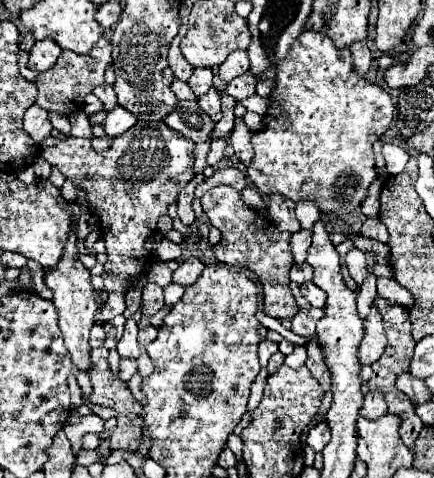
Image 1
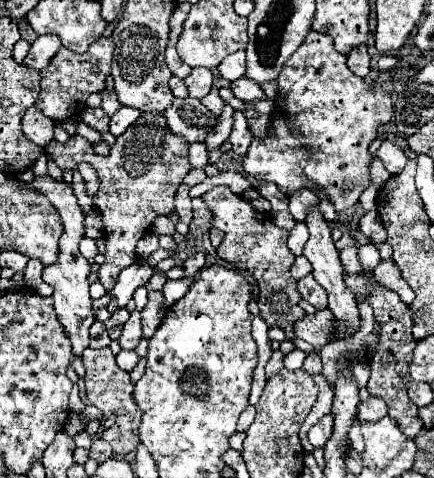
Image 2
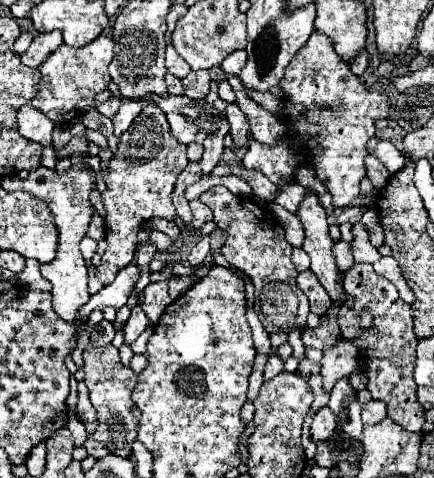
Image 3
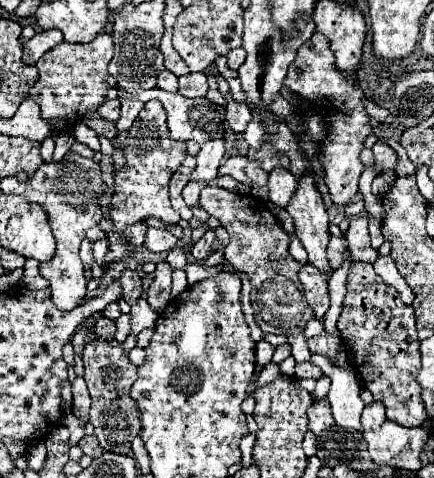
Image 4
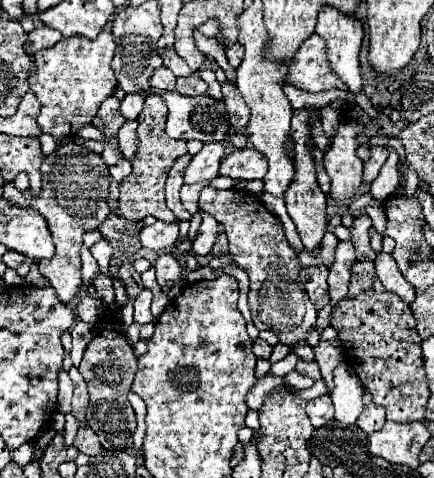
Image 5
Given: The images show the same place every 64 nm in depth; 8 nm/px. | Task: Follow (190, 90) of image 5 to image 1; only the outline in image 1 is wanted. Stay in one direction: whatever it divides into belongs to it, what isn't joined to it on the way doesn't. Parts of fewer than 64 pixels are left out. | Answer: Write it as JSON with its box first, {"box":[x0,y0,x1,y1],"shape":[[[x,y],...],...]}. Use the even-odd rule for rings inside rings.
{"box":[188,68,212,98],"shape":[[[194,68],[194,74],[188,80],[194,94],[200,98],[212,88],[212,70],[210,68]]]}

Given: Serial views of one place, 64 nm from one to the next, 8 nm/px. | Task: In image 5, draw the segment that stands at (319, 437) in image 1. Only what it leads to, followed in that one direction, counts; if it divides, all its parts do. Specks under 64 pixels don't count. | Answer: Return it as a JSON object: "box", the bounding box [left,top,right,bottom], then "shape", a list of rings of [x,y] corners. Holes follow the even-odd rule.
{"box":[306,394,334,428],"shape":[[[326,394],[326,396],[310,400],[308,406],[306,406],[306,414],[308,414],[308,418],[310,418],[314,428],[326,426],[334,418],[334,406],[332,406],[330,396]]]}

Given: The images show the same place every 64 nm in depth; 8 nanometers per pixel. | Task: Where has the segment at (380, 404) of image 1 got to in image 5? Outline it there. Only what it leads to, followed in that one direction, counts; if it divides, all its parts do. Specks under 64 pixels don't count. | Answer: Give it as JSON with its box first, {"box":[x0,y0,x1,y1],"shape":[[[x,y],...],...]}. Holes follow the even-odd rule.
{"box":[358,404,386,434],"shape":[[[368,404],[368,406],[362,410],[360,418],[358,418],[358,426],[360,426],[366,434],[380,430],[380,428],[384,426],[384,422],[386,422],[386,418],[384,418],[384,408],[380,408],[378,404]]]}

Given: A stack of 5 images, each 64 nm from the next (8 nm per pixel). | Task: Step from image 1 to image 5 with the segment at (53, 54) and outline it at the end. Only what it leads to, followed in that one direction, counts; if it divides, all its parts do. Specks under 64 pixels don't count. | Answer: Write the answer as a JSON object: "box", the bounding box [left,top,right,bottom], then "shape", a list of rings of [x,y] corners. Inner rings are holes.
{"box":[24,26,62,56],"shape":[[[38,26],[36,30],[32,30],[32,32],[28,34],[28,42],[26,42],[24,50],[28,50],[30,56],[32,56],[32,54],[36,54],[38,50],[44,50],[44,48],[54,46],[56,42],[60,42],[60,38],[62,38],[60,32],[48,28],[48,26]]]}

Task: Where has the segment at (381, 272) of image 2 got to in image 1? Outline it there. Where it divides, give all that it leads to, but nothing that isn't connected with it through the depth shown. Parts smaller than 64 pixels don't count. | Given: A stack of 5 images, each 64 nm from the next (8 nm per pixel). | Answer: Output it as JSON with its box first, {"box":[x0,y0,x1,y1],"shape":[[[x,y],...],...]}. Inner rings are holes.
{"box":[378,278,414,308],"shape":[[[378,278],[378,296],[384,298],[388,304],[398,304],[404,308],[412,308],[414,303],[412,294],[390,278]]]}

